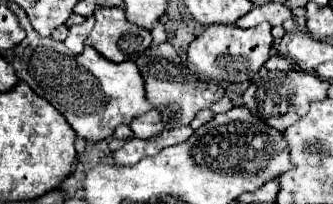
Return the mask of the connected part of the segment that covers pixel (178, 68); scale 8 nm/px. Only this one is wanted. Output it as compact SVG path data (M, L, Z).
M166 41L158 47L152 47L148 51L144 51L138 59L136 65L146 81L146 95L148 101L154 105L152 111L136 117L130 125L132 133L138 139L150 139L166 129L174 129L174 127L182 127L188 125L194 115L202 109L208 109L210 105L214 105L220 97L224 97L226 89L220 83L214 81L202 81L200 77L196 77L180 59L180 55L176 53L176 49Z

